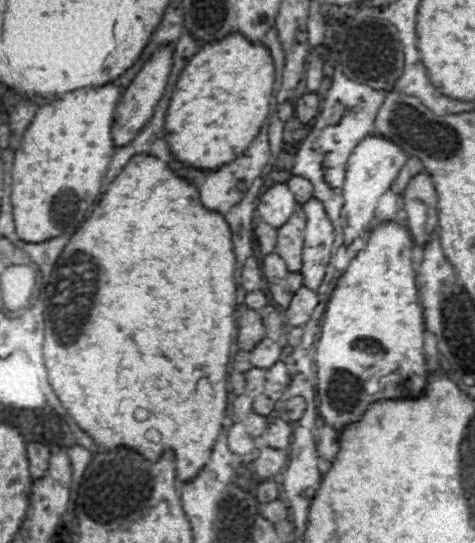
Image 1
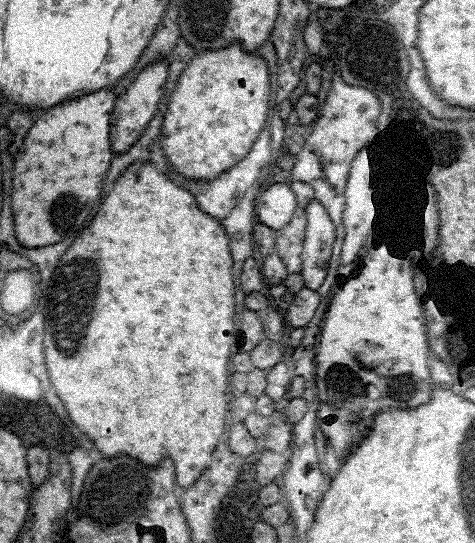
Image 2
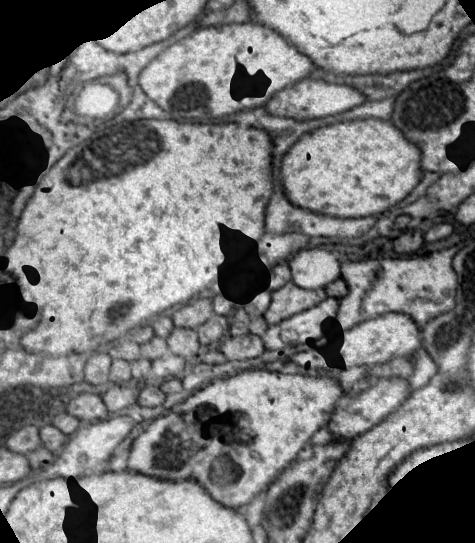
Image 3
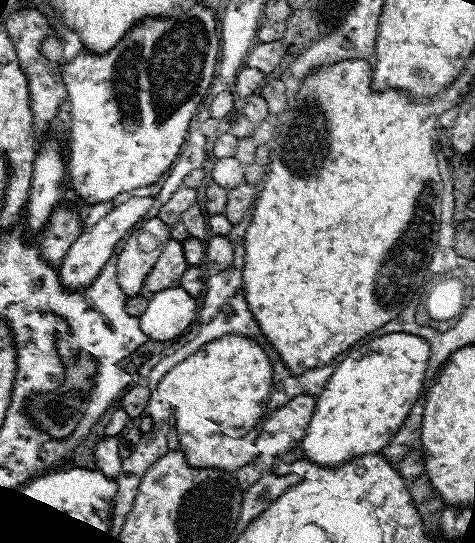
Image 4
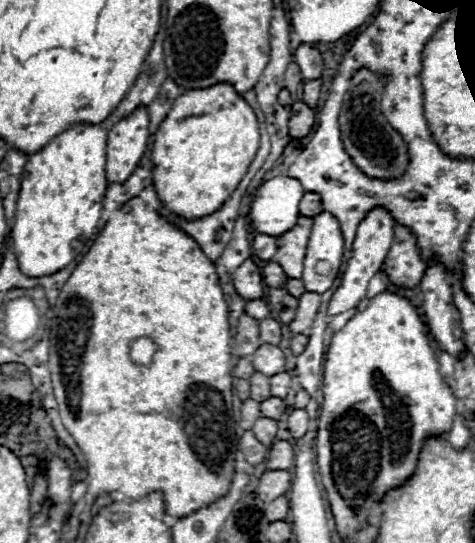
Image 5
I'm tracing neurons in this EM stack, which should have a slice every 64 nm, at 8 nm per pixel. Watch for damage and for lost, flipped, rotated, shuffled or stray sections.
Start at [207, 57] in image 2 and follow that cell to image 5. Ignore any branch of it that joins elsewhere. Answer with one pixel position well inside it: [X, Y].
[210, 138]

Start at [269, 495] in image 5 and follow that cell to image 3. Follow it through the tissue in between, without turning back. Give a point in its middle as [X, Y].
[90, 408]

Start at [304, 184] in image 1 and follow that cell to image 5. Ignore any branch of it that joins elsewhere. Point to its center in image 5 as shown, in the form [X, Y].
[311, 206]

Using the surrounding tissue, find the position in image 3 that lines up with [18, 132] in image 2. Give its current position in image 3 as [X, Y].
[236, 11]

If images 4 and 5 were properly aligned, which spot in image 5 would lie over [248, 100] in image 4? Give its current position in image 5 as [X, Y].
[274, 434]

